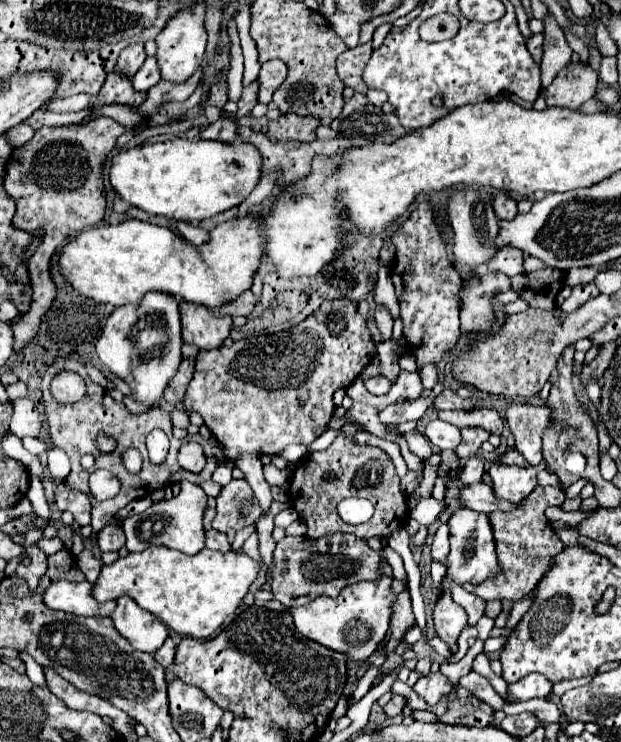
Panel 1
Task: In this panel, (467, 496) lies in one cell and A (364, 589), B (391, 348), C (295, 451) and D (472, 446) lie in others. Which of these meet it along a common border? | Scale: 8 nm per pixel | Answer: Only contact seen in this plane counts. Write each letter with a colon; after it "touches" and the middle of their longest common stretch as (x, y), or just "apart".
A: apart
B: apart
C: apart
D: apart

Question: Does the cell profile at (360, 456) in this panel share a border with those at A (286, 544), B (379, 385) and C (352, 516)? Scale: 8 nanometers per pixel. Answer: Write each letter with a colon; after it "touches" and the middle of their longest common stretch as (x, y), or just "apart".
A: touches (334, 533)
B: apart
C: touches (355, 496)

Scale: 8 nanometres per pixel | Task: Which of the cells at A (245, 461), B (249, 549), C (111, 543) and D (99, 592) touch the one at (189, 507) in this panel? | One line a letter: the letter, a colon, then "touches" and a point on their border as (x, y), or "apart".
A: apart
B: apart
C: touches (124, 535)
D: touches (168, 548)

